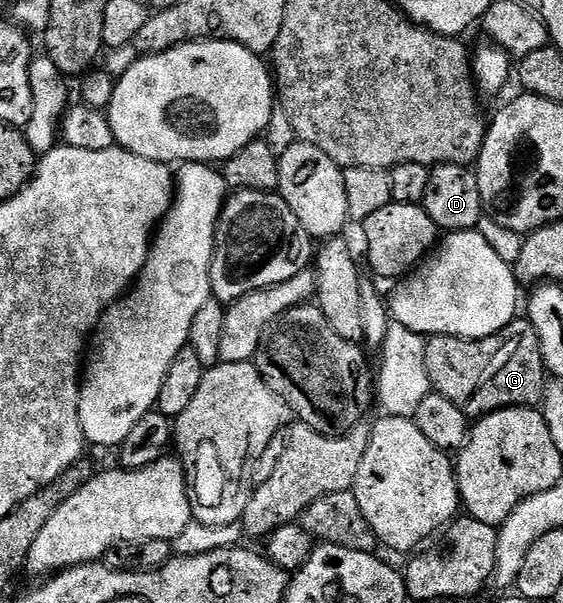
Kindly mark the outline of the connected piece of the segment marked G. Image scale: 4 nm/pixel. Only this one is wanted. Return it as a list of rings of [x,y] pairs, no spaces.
[[[514,319],[507,325],[503,333],[505,341],[490,354],[489,361],[485,365],[477,364],[474,368],[467,361],[461,360],[471,348],[470,341],[461,340],[458,336],[428,337],[425,345],[425,362],[432,391],[443,394],[443,398],[455,402],[455,406],[459,406],[459,410],[463,410],[463,414],[470,418],[480,418],[501,408],[537,408],[545,396],[547,373],[537,331],[533,329],[532,324],[521,320]]]

